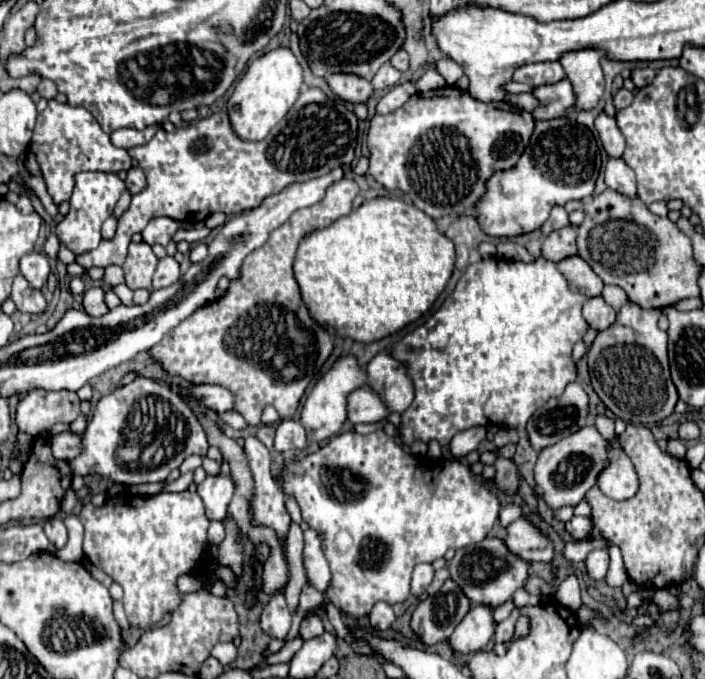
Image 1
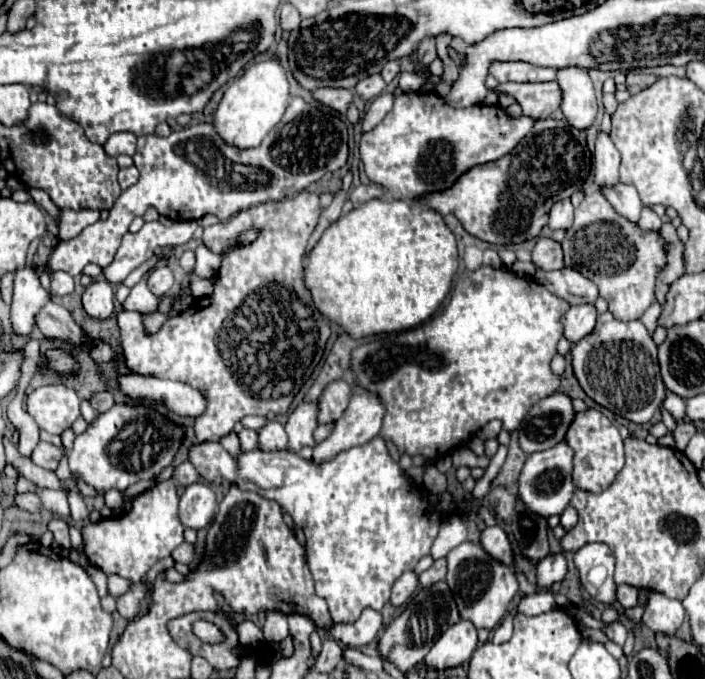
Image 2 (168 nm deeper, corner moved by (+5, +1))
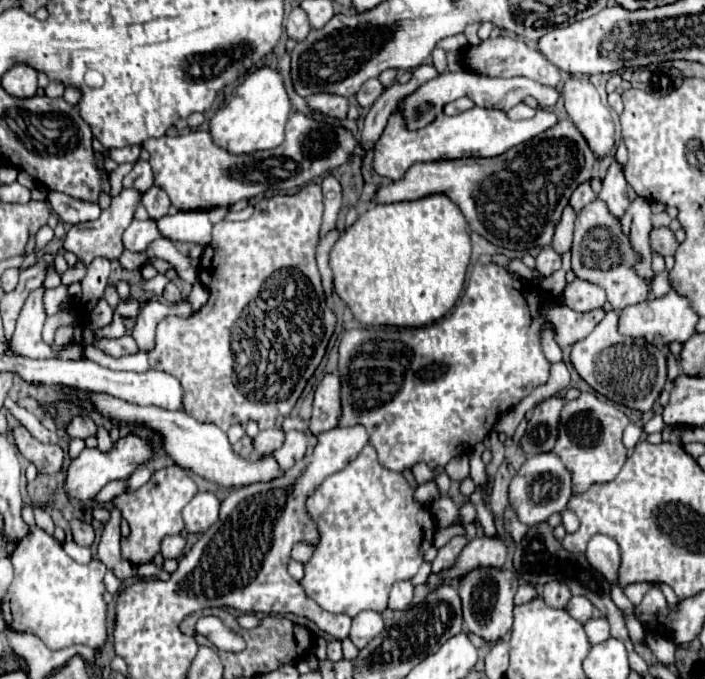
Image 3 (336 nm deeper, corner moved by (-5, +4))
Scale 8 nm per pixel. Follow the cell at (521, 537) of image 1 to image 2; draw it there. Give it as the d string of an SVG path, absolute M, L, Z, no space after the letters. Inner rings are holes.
M487 526L483 532L481 532L481 542L483 550L499 560L501 564L511 564L513 560L513 552L511 552L511 546L509 546L509 538L507 534L503 532L501 526Z

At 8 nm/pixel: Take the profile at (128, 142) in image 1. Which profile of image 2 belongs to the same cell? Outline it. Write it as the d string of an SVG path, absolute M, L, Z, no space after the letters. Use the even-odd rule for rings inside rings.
M113 134L113 138L109 138L103 148L107 156L113 156L113 158L119 154L133 156L137 148L137 136L135 134Z

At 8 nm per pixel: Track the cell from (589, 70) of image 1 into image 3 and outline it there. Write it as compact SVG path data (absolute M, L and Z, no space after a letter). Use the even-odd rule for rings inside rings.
M577 75L569 77L563 85L563 99L565 99L567 115L571 117L575 127L583 133L591 151L597 157L607 155L609 149L613 147L613 119L611 119L611 109L601 103L601 97L599 97L595 85L587 77L577 77Z

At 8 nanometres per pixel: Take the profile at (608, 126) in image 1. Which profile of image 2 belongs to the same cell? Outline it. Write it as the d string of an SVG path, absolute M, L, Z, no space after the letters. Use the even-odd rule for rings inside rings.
M605 132L599 134L593 155L595 184L599 188L613 188L619 184L619 154Z

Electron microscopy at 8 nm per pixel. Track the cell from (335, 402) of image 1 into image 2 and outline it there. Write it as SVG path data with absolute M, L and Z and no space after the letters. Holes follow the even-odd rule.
M315 402L299 404L291 412L291 416L285 424L285 432L289 436L287 450L297 454L303 446L315 446L315 442L313 442L315 428L317 428L317 404Z

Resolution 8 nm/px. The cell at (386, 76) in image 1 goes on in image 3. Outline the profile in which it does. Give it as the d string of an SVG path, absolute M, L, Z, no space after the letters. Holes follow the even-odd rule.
M369 79L367 83L363 83L363 87L357 93L357 101L361 107L371 107L375 103L375 99L385 91L385 87L381 85L379 79Z

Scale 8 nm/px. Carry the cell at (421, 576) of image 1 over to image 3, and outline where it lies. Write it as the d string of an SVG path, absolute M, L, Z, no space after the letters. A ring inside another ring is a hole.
M411 581L395 583L395 587L391 589L391 595L389 595L389 607L395 611L408 609L411 606L413 593L415 593L415 587Z

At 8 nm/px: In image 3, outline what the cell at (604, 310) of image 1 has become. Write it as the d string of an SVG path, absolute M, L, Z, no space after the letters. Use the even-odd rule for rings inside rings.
M549 303L545 307L547 307L549 321L555 325L555 341L561 347L567 347L567 345L577 343L579 339L585 339L605 315L603 309L579 313L579 311L569 309L567 305Z

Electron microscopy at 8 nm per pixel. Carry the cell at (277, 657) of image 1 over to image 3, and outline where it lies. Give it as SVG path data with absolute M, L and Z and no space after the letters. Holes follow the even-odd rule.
M361 611L357 617L353 617L349 639L357 649L363 649L373 637L377 637L385 629L383 617L377 611Z

